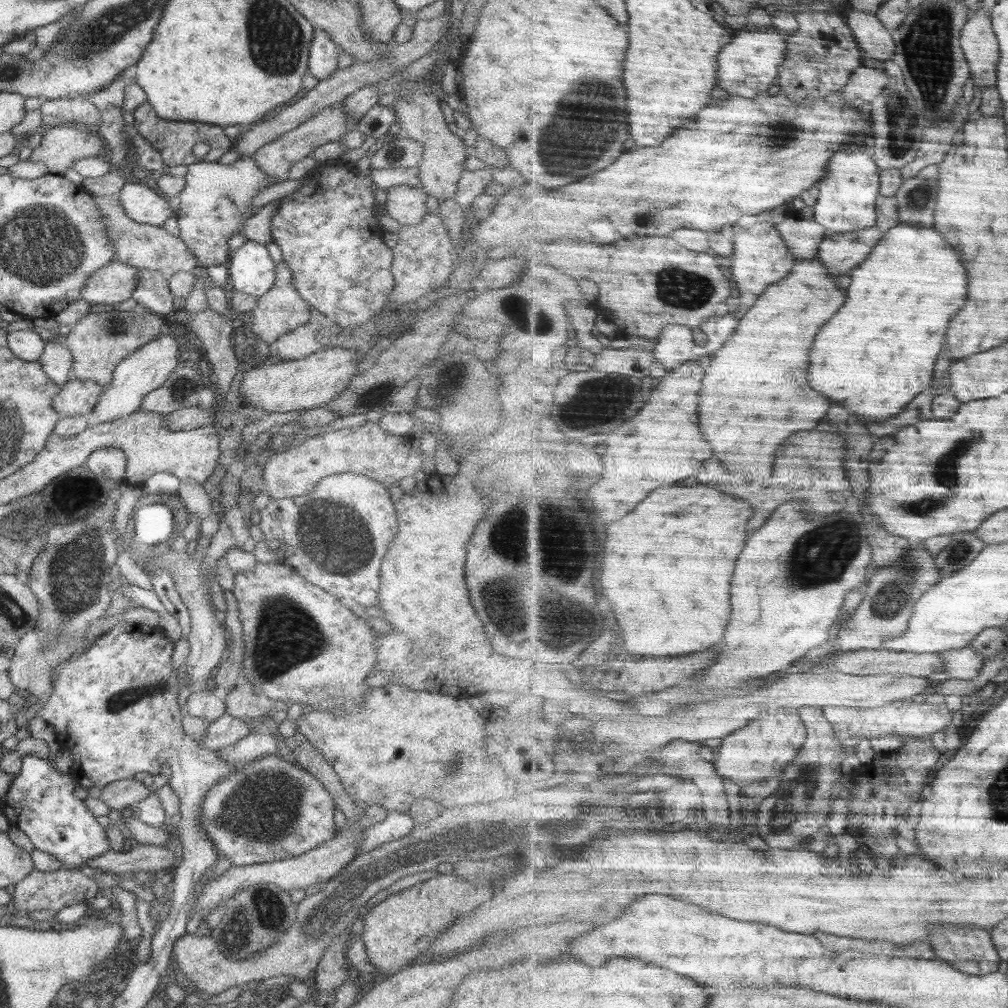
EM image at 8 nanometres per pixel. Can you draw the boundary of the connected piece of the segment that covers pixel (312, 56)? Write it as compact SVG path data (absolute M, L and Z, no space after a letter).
M314 29L314 38L310 43L308 68L318 80L324 80L338 70L340 48L322 29Z

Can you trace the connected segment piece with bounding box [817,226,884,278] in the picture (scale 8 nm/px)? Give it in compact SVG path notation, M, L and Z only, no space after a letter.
M878 226L863 229L854 233L831 233L822 243L818 251L818 260L824 266L828 266L829 274L834 274L834 278L848 274L854 270L864 258L870 257L870 252L878 246L883 238Z

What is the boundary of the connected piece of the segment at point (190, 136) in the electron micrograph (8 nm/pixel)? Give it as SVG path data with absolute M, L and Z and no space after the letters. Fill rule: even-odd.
M144 101L137 106L132 111L132 116L134 116L133 126L138 131L138 134L140 134L142 138L145 138L150 146L160 152L160 156L167 166L176 166L179 164L189 165L200 161L216 162L221 156L224 156L224 154L230 150L230 146L232 146L233 139L226 135L223 127L220 125L211 125L203 122L164 120L156 114L154 108L152 108L152 104L148 101ZM198 142L204 142L204 144L210 146L210 151L204 157L196 157L192 153L192 148L194 148Z

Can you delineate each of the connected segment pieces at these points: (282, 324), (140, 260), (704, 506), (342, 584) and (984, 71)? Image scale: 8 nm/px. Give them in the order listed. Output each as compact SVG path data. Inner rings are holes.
M282 260L275 265L275 284L273 288L266 292L266 294L259 296L256 305L254 305L254 310L243 318L245 324L256 334L260 350L276 343L276 340L282 335L292 332L292 330L299 326L308 324L311 318L310 306L304 302L298 291L294 289L293 283L292 272L288 269L286 262Z
M91 193L94 206L97 207L101 222L106 226L106 238L113 249L114 258L122 264L128 264L138 271L159 271L166 278L176 272L191 272L199 266L197 259L188 246L178 237L174 237L164 227L135 222L129 218L119 204L116 195L98 196Z
M672 486L650 494L638 510L608 526L604 540L604 564L600 566L600 592L606 592L624 630L632 656L680 656L714 648L726 636L732 614L732 578L738 556L748 542L748 520L754 508L708 486Z
M354 472L327 476L307 496L272 500L261 509L260 516L259 527L268 548L276 554L276 562L289 566L306 581L340 598L344 606L345 598L350 598L350 605L346 608L357 615L366 614L366 606L380 604L380 558L388 552L390 542L396 538L398 520L388 492L378 482Z
M978 6L963 30L962 46L972 68L972 78L978 88L996 86L1000 42L994 30L990 9Z

